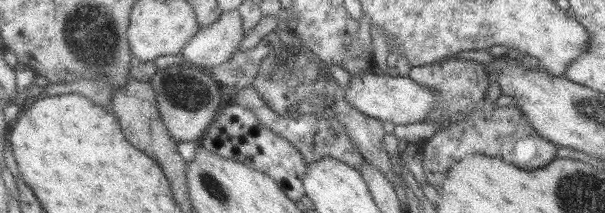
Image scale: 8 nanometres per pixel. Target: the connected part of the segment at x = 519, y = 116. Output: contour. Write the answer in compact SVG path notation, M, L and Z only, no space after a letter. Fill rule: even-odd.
M456 57L441 59L428 65L411 67L408 76L419 84L431 87L431 92L437 96L435 109L425 122L435 122L439 124L439 129L429 141L422 144L422 166L426 182L435 188L445 178L445 172L449 172L468 155L500 157L504 162L521 169L543 168L558 158L558 147L539 136L517 107L499 108L495 102L485 101L490 80L483 64Z

